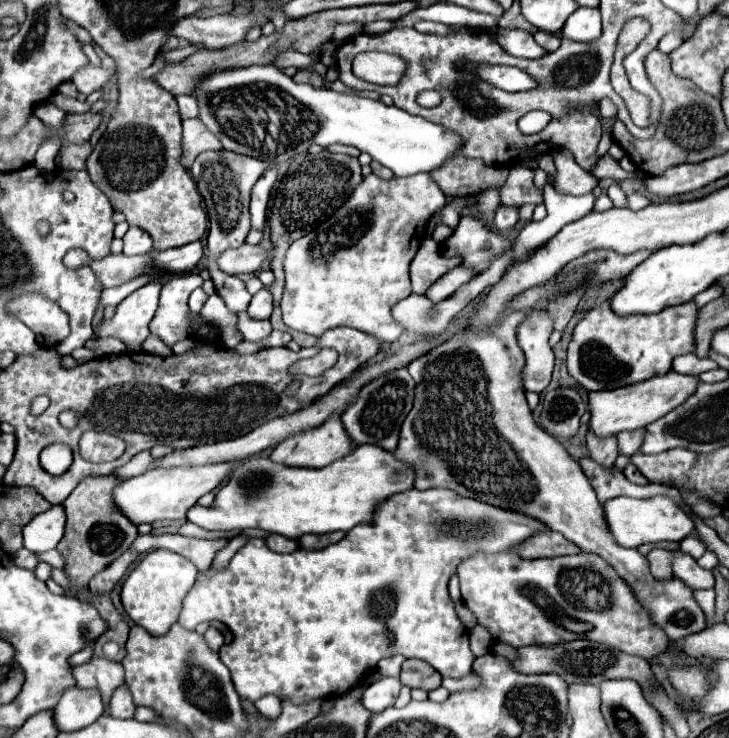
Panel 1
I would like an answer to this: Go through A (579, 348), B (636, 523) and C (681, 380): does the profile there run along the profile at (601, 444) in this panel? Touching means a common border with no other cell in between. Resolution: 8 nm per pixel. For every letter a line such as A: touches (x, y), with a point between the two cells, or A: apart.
A: apart
B: apart
C: touches (601, 436)

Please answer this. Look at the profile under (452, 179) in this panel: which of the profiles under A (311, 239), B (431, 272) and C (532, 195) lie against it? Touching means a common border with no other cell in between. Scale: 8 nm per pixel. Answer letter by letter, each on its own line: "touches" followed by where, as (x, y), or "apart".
A: touches (438, 186)
B: apart
C: touches (505, 179)

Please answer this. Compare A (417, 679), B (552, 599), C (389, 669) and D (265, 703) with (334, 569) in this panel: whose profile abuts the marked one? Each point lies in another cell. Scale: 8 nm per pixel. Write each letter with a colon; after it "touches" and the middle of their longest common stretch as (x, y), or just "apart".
A: touches (426, 663)
B: touches (482, 552)
C: touches (389, 657)
D: touches (267, 694)

